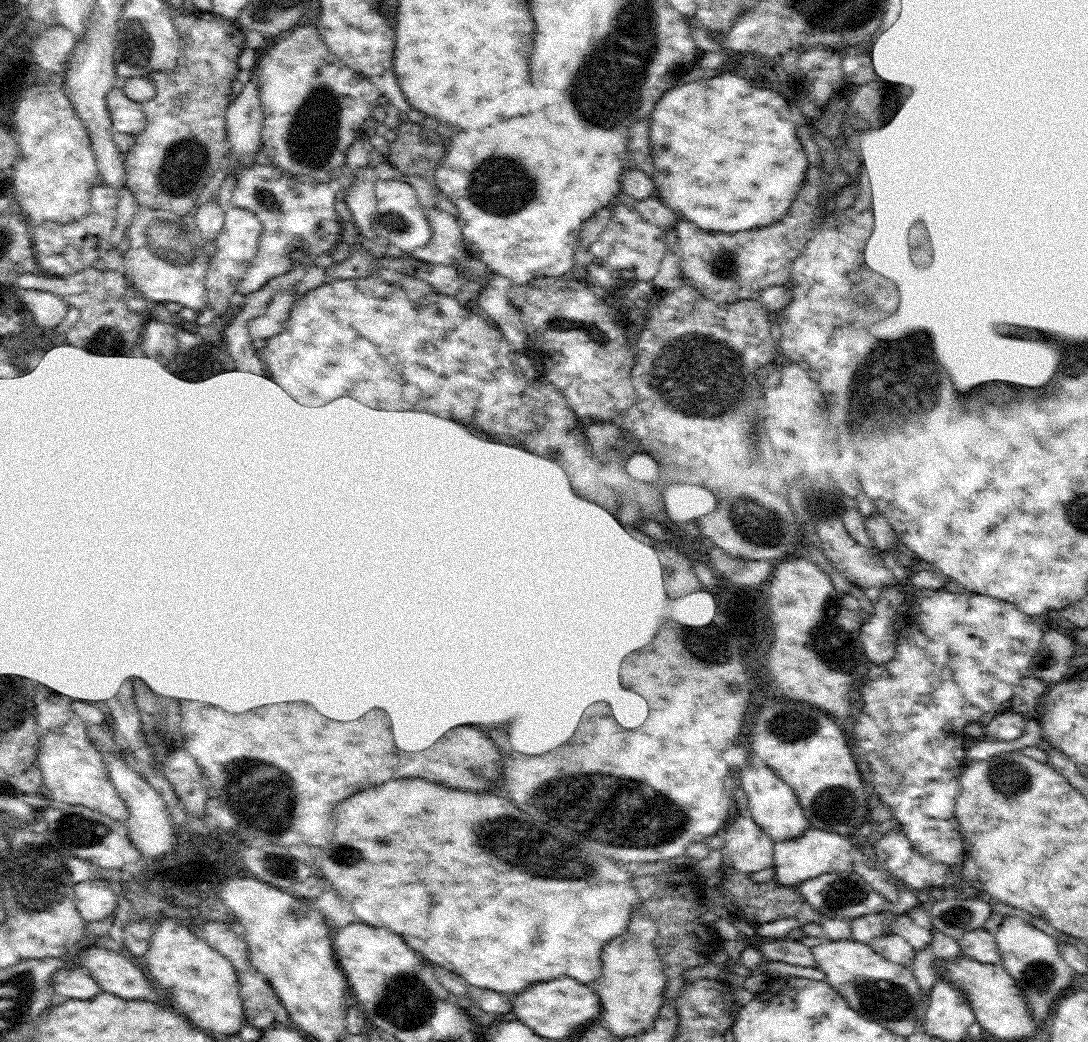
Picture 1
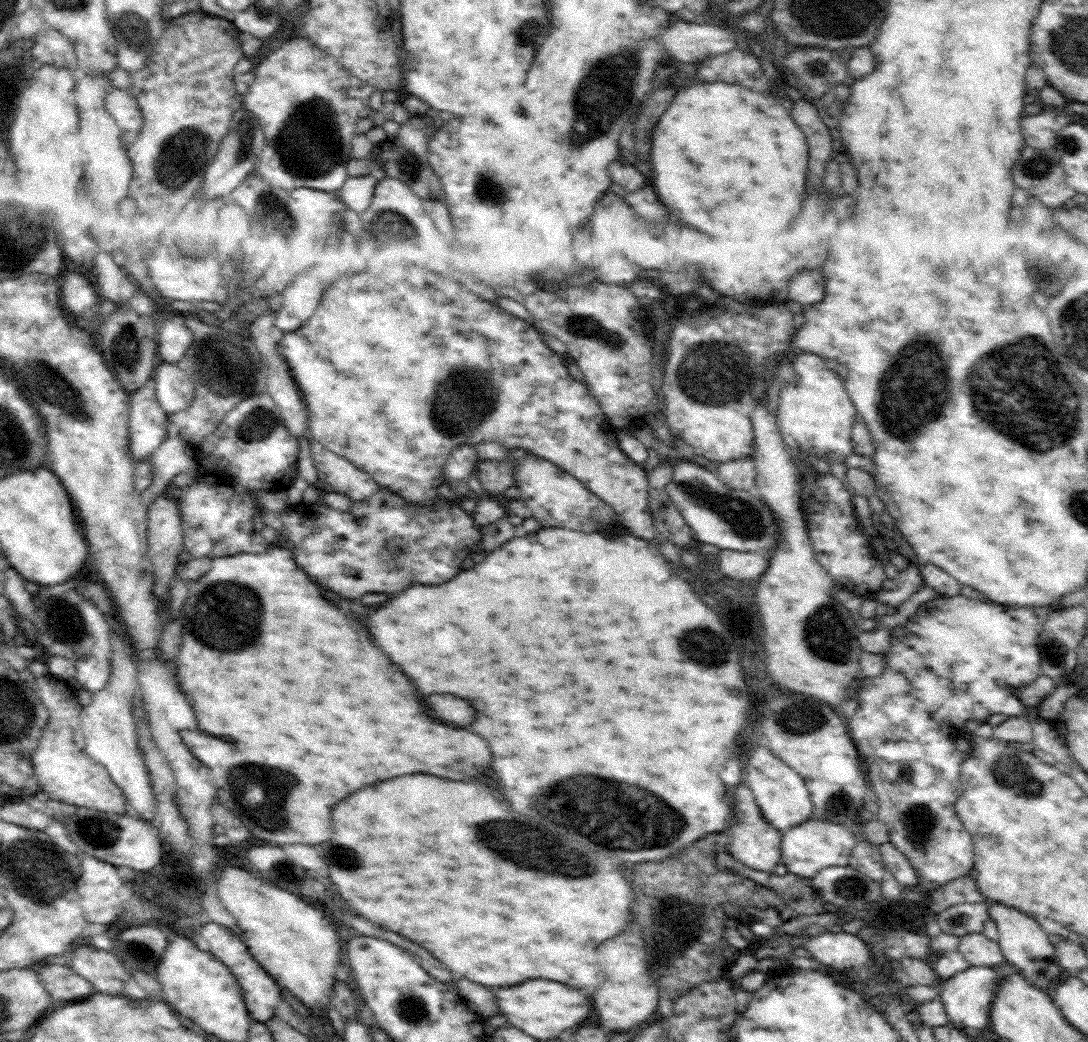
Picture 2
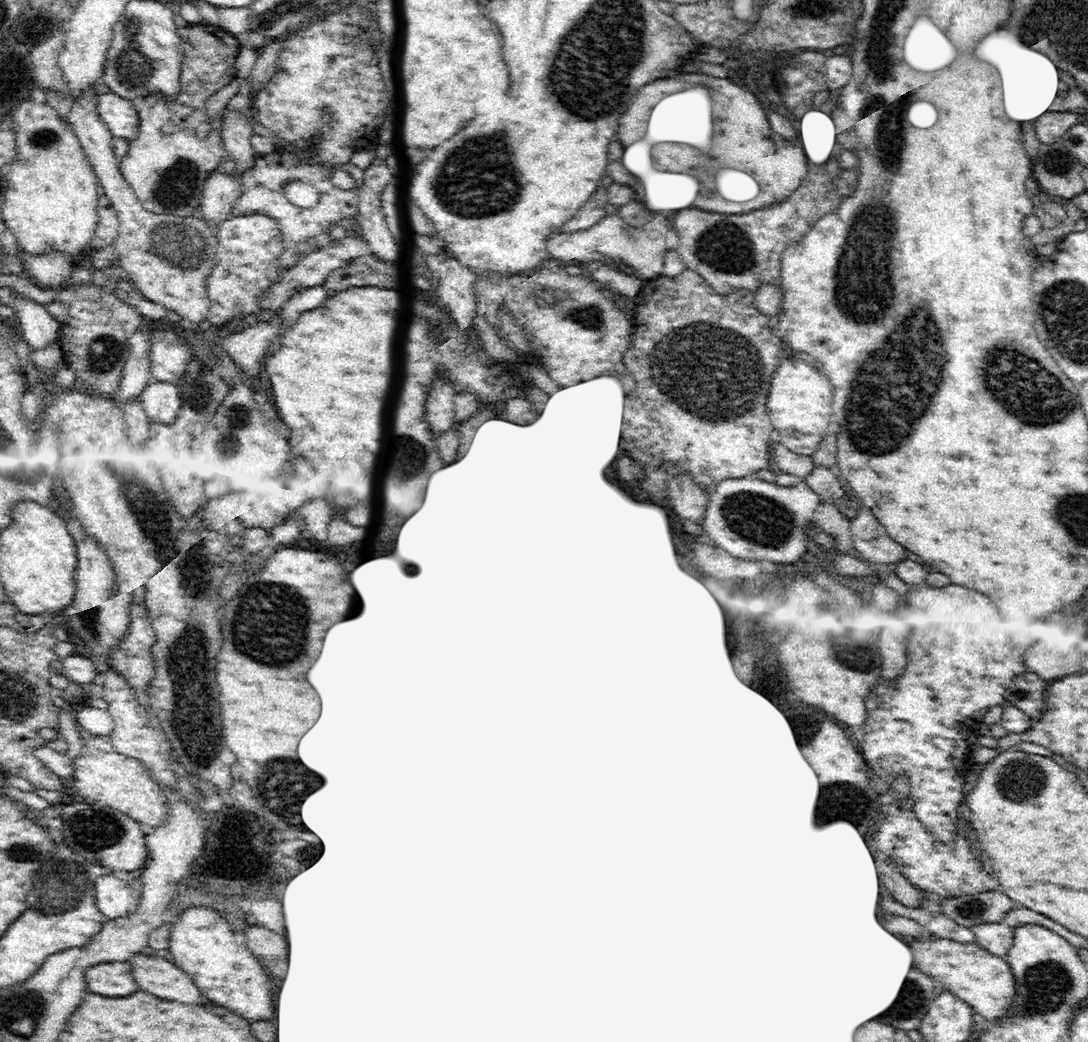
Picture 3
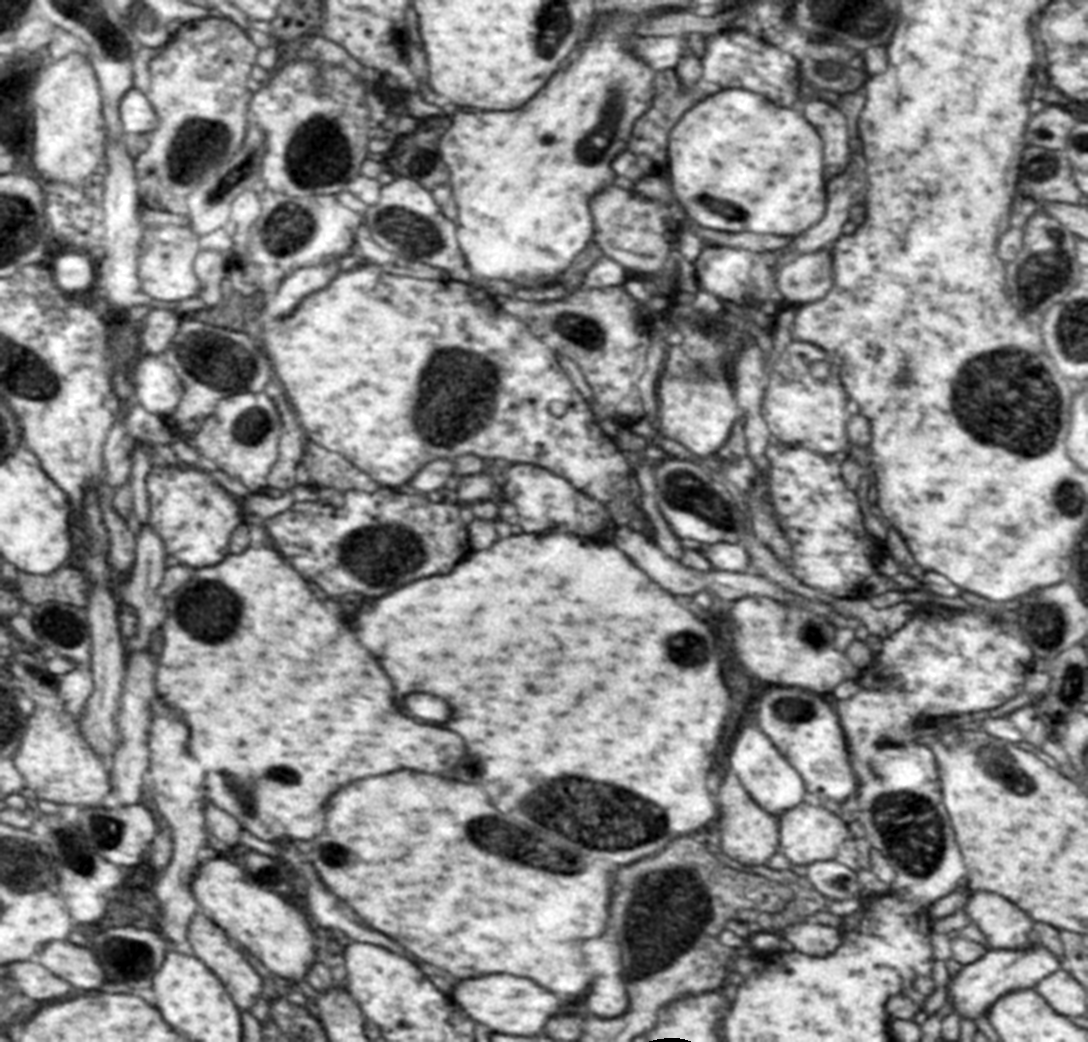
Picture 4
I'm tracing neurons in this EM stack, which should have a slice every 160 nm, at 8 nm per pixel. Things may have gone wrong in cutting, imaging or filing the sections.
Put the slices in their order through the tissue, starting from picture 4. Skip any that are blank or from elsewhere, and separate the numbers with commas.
4, 2, 1, 3

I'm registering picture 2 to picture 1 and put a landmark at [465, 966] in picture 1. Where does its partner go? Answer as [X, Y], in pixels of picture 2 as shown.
[468, 968]

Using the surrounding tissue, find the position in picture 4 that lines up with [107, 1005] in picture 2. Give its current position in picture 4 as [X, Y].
[95, 1004]

